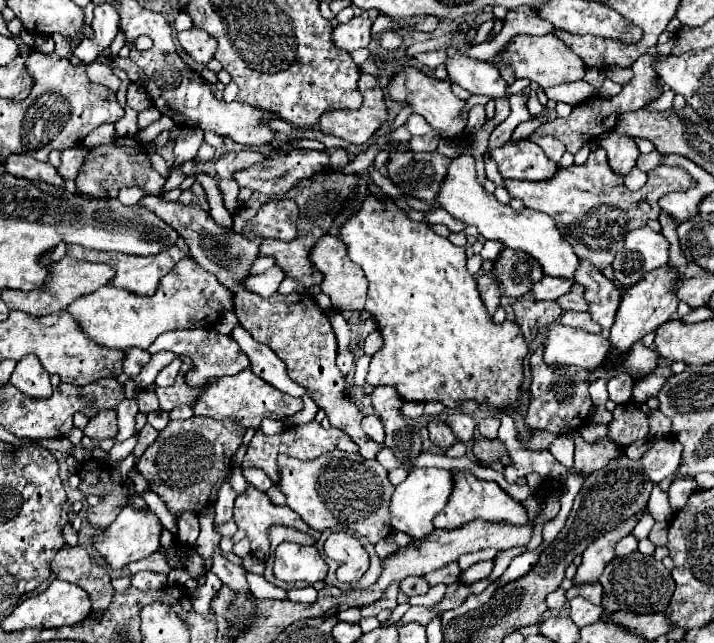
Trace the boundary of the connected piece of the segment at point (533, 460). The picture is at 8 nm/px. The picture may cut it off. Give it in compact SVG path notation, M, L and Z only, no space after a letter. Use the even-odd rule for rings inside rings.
M500 414L500 430L498 430L498 438L506 440L506 448L508 454L512 458L512 464L506 466L504 478L514 484L516 478L526 476L530 472L538 472L542 478L554 478L554 480L564 480L568 474L568 468L564 464L560 464L548 450L528 450L522 448L522 444L518 444L516 440L516 426L514 420L510 416L502 416Z

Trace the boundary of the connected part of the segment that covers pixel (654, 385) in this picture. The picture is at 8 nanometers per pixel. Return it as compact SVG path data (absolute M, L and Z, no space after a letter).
M660 358L656 372L652 372L650 376L646 376L646 378L642 378L642 380L638 380L638 382L634 384L632 400L634 400L636 404L644 404L644 402L648 400L648 396L656 396L656 394L658 394L658 388L662 388L664 380L672 374L672 370L668 368L668 364L670 364L668 360L662 360L662 358Z

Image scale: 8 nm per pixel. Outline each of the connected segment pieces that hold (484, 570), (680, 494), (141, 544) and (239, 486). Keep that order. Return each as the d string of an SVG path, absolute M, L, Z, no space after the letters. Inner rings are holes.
M488 560L488 562L478 562L478 564L462 570L462 572L460 572L460 582L464 582L464 584L474 584L474 582L478 582L478 580L482 580L482 578L488 578L490 572L492 572L492 564L494 564L492 560Z
M680 478L680 480L674 480L670 490L668 490L668 498L670 498L670 508L672 510L680 510L684 508L686 500L690 498L690 494L696 492L696 482L694 478Z
M126 506L106 530L98 532L92 538L92 546L112 570L122 570L130 562L148 558L152 552L156 552L156 548L160 546L160 532L162 524L156 514L152 514L150 510L134 510L132 506Z
M234 468L232 470L232 474L230 474L230 484L232 484L232 490L236 492L236 494L240 494L240 492L244 492L244 488L248 486L246 484L246 480L244 480L244 476L242 476L242 470L240 468Z

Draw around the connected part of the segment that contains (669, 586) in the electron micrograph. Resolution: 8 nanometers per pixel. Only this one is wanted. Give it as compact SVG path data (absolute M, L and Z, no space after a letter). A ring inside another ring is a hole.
M638 550L626 556L612 558L600 576L600 584L604 588L602 608L608 614L618 610L626 610L632 614L664 614L674 594L674 580L670 570L666 570L664 564L654 556L644 556Z

